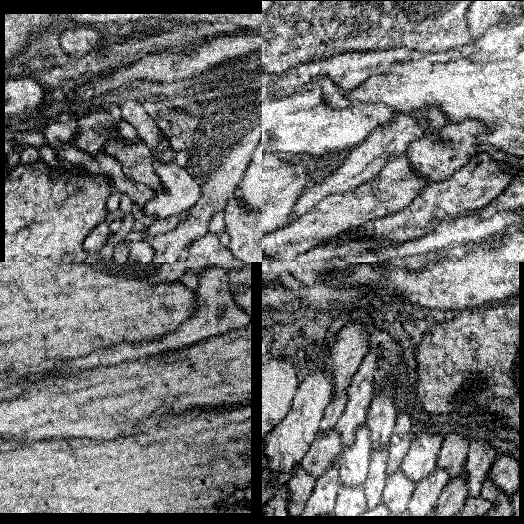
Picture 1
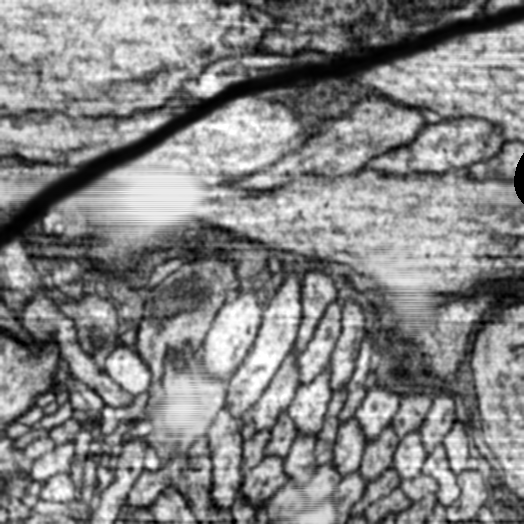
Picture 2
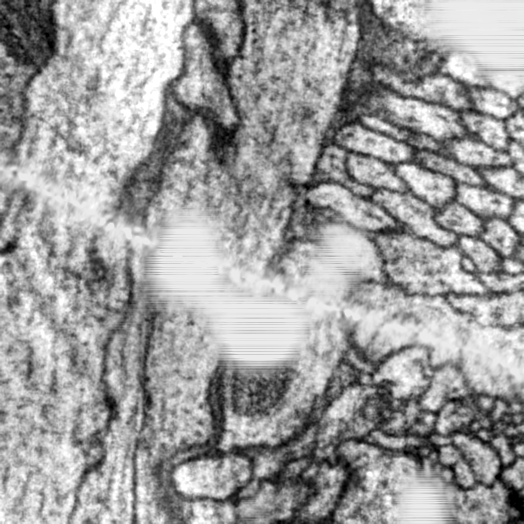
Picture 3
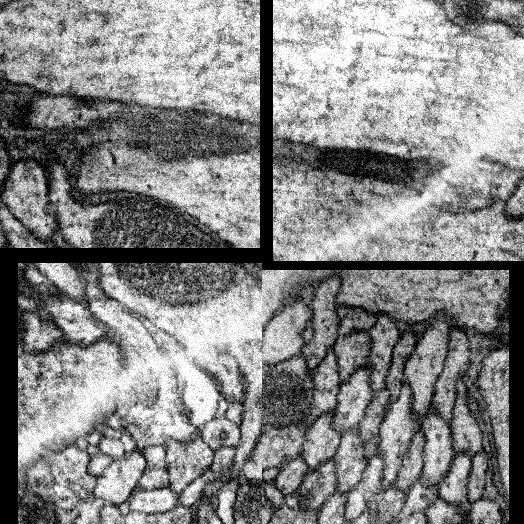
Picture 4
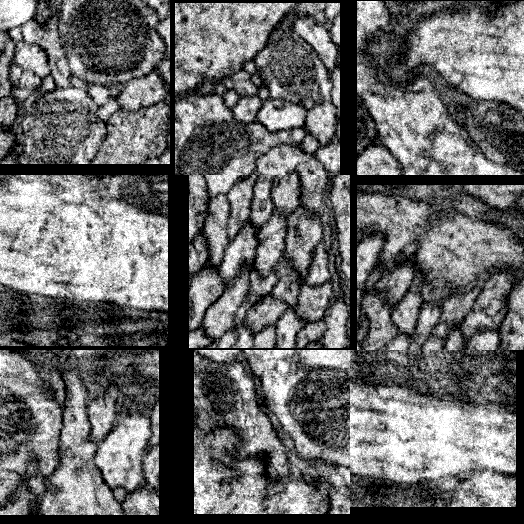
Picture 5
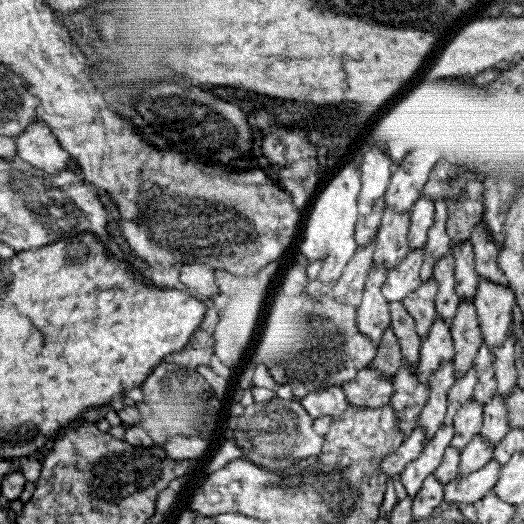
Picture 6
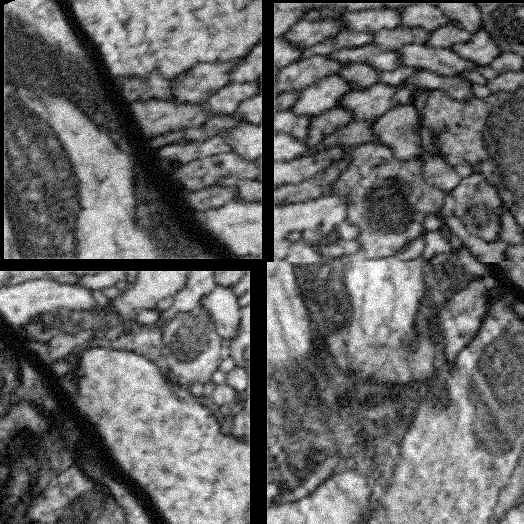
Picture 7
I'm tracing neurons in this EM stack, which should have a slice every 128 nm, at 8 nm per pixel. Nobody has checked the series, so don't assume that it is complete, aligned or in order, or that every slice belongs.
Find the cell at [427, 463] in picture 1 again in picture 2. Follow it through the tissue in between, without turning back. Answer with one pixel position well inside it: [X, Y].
[377, 410]

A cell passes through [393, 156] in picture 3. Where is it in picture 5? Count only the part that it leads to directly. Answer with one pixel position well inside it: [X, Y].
[406, 316]

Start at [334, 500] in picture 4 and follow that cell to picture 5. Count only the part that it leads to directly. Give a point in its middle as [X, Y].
[207, 286]

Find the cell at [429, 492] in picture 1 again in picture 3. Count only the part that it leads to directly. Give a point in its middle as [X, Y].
[493, 131]

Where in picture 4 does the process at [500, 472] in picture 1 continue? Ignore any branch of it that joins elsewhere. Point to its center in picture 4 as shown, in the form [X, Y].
[477, 479]

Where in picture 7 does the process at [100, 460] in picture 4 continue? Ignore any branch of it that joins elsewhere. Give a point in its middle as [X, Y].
[238, 378]

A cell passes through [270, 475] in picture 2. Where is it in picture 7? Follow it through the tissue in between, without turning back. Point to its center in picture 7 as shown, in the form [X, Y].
[357, 131]

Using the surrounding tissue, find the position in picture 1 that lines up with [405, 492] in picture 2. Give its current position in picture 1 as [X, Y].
[460, 507]

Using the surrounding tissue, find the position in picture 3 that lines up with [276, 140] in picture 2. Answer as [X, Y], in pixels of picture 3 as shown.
[197, 193]

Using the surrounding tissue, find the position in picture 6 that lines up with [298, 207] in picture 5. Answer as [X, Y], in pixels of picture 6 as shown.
[485, 327]

